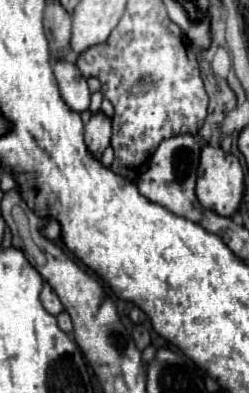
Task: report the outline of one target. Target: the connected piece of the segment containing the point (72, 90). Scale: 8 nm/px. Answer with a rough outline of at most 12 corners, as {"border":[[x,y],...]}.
{"border":[[53,65],[59,93],[71,111],[87,111],[91,93],[77,65]]}

